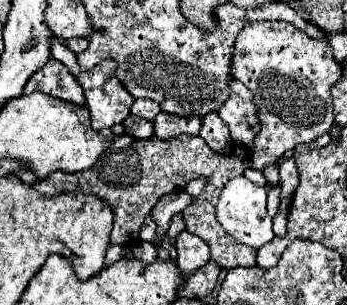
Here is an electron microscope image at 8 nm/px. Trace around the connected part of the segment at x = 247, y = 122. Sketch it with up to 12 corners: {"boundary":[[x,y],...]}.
{"boundary":[[235,78],[219,116],[233,142],[251,146],[257,134],[251,92]]}

